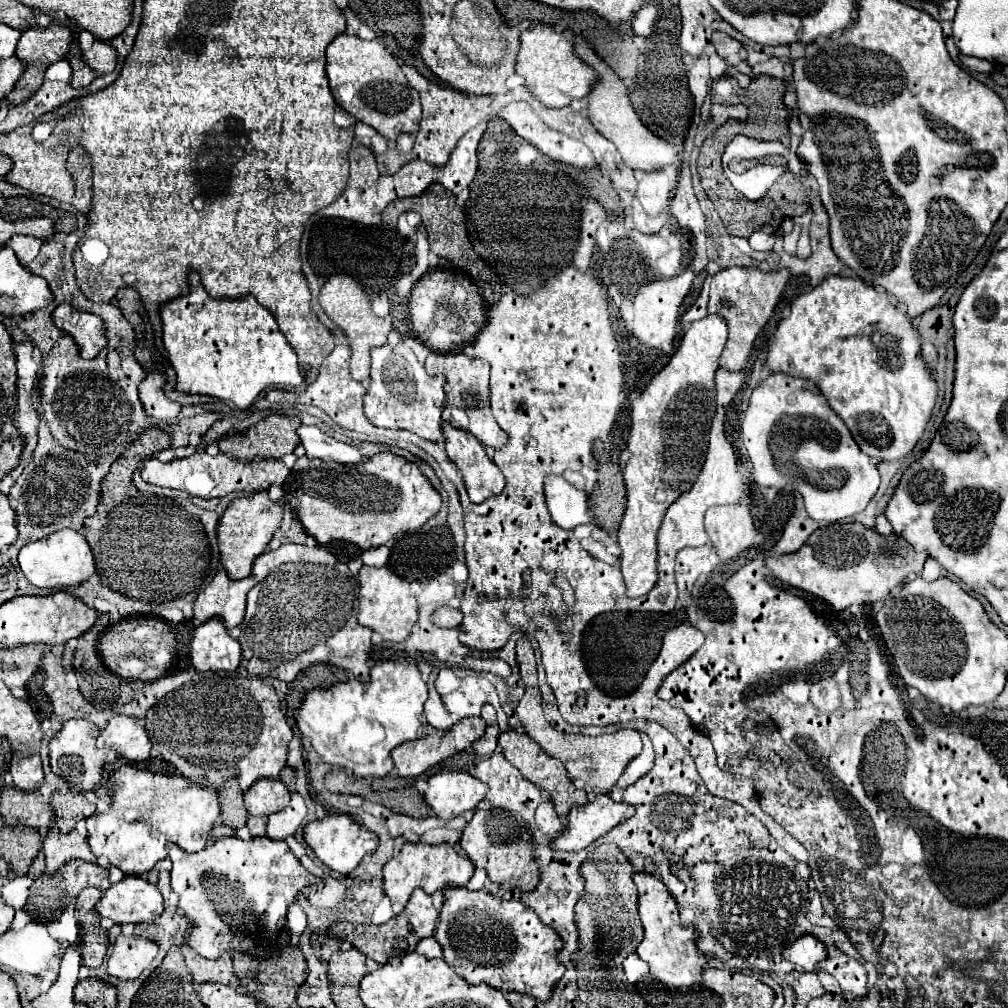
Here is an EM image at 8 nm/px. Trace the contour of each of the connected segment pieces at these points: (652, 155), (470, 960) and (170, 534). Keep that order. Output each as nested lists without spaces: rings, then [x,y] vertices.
[[[579,38],[573,40],[573,48],[575,48],[575,54],[597,72],[597,82],[593,84],[591,94],[587,96],[589,120],[593,122],[593,126],[597,128],[597,132],[601,136],[605,136],[609,142],[615,144],[615,148],[621,154],[623,162],[629,168],[633,168],[633,170],[639,168],[639,170],[651,172],[651,170],[659,170],[659,168],[671,164],[673,146],[667,144],[667,142],[663,142],[661,138],[657,138],[649,128],[645,128],[641,124],[641,120],[637,118],[633,106],[629,102],[629,94],[627,94],[627,88],[621,82],[621,78],[591,50],[589,44],[585,44],[585,40],[579,40]]]
[[[447,888],[435,940],[443,946],[445,962],[461,976],[473,984],[487,982],[501,992],[521,992],[537,1000],[549,1000],[555,984],[565,972],[565,966],[557,962],[557,952],[561,950],[557,932],[545,926],[531,908],[525,908],[525,904],[497,900],[487,892]]]
[[[153,426],[145,430],[133,444],[123,448],[119,452],[119,458],[113,462],[115,468],[111,466],[109,476],[105,476],[101,484],[101,504],[97,506],[97,514],[93,514],[83,524],[83,536],[95,552],[93,556],[99,568],[97,574],[101,576],[101,580],[105,580],[103,584],[129,598],[157,598],[157,604],[175,600],[191,592],[199,592],[201,588],[205,588],[205,584],[209,584],[209,580],[205,580],[205,556],[209,556],[209,544],[205,544],[205,536],[201,536],[201,524],[197,524],[197,520],[193,520],[193,516],[189,516],[189,512],[181,508],[181,504],[191,502],[191,496],[175,490],[163,490],[145,482],[137,484],[137,480],[133,480],[135,476],[139,476],[137,468],[143,458],[149,458],[169,446],[169,434]]]

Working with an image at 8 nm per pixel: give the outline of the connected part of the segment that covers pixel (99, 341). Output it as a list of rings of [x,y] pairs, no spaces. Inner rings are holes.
[[[59,304],[53,310],[51,320],[59,330],[75,340],[81,358],[95,358],[97,352],[105,348],[105,328],[101,328],[101,320],[97,320],[97,316],[77,312],[75,308],[65,308],[65,304]]]

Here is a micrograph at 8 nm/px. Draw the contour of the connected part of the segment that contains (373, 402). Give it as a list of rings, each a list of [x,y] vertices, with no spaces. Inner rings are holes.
[[[405,344],[381,346],[371,350],[371,386],[365,394],[365,416],[383,428],[401,428],[429,442],[443,442],[441,412],[445,406],[445,378],[429,376],[421,362],[413,360],[413,352]],[[401,346],[401,348],[399,348]]]

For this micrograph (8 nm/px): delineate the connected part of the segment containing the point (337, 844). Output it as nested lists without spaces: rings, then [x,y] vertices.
[[[329,814],[323,820],[315,820],[303,828],[303,838],[307,846],[315,852],[315,856],[329,866],[331,870],[339,874],[349,874],[351,870],[357,868],[357,864],[363,860],[365,854],[373,854],[379,840],[369,832],[365,826],[357,824],[351,816],[345,814]]]

